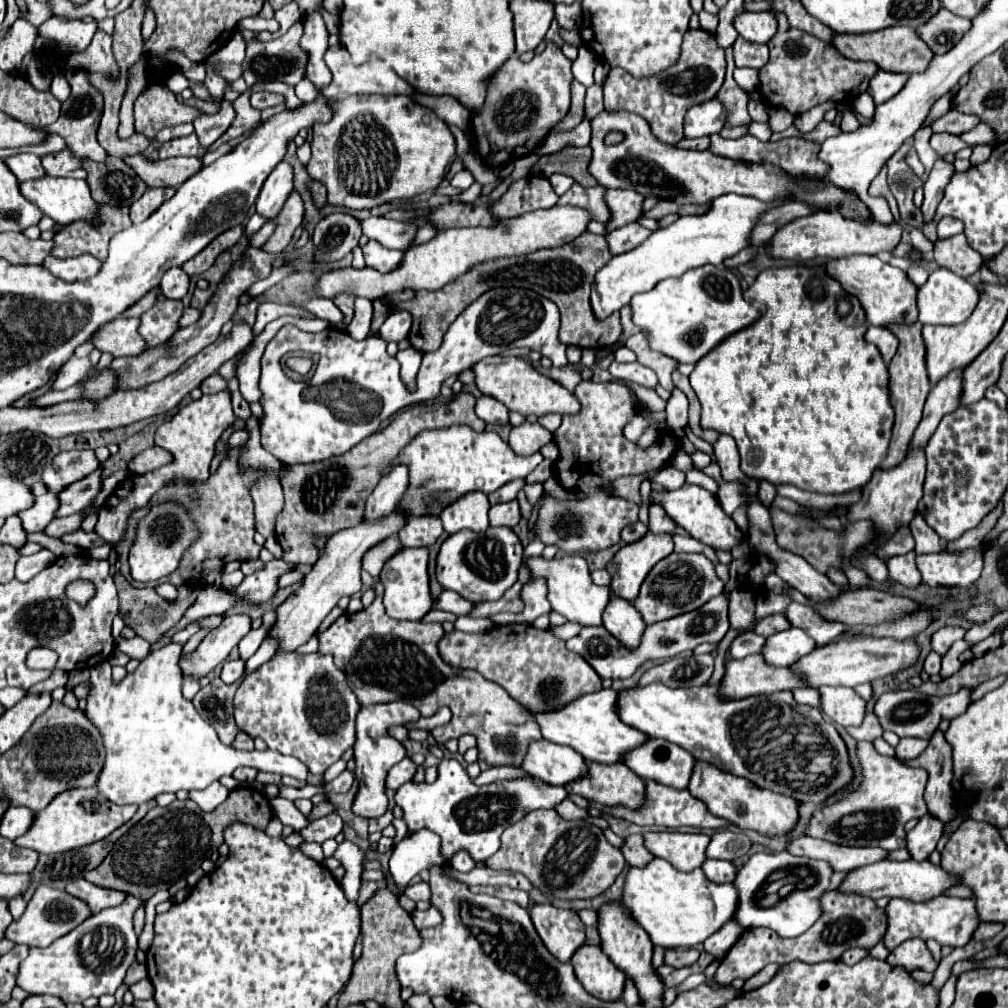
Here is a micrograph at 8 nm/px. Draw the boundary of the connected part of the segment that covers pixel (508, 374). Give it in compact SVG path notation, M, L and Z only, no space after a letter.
M487 357L475 363L473 371L475 371L475 383L479 391L499 399L509 411L535 415L535 417L543 417L547 413L559 413L559 415L579 413L581 403L575 399L571 391L567 391L563 385L555 383L553 379L541 375L521 357Z

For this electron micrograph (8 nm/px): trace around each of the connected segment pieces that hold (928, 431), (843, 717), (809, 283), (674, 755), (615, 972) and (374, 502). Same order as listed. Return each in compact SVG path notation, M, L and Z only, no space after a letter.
M951 371L945 379L941 379L927 397L923 419L911 439L911 449L923 449L931 435L935 433L939 421L945 413L951 413L959 407L959 395L961 395L961 371Z
M821 687L823 713L843 727L859 727L865 717L867 703L849 687Z
M793 265L793 267L781 267L781 269L765 269L757 275L755 283L749 287L751 297L757 297L759 305L759 319L757 323L751 323L751 327L745 327L743 331L737 331L731 335L731 339L725 339L715 347L715 351L709 351L699 363L695 365L693 373L689 375L691 387L697 393L703 413L701 413L701 425L715 429L719 433L727 433L737 441L737 449L741 455L741 469L747 477L755 479L767 479L773 485L789 483L805 491L815 491L815 493L845 493L853 491L857 487L863 487L877 465L883 459L883 451L887 451L887 441L891 437L891 427L893 427L893 409L889 405L889 393L887 393L887 365L879 355L879 349L873 347L863 339L867 331L867 319L865 311L853 295L847 295L839 281L827 275L825 267L815 267L815 265Z
M649 737L645 745L627 753L625 765L641 779L651 779L675 789L687 789L695 757L675 743Z
M581 945L571 957L577 979L587 993L597 999L621 999L625 987L625 973L619 971L597 945Z
M407 465L393 467L387 475L381 477L379 485L369 495L365 505L365 519L379 519L391 513L399 505L399 499L403 497L403 491L407 487L409 487Z

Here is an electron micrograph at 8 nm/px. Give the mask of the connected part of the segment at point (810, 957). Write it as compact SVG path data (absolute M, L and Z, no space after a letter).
M827 891L823 895L823 915L817 919L803 935L795 939L783 939L775 935L775 931L767 927L745 929L737 943L729 949L723 957L715 979L723 985L729 985L733 979L749 979L757 971L761 971L767 963L789 963L789 961L805 961L805 963L819 963L829 959L839 959L843 951L851 947L873 949L887 929L885 911L875 905L873 899L861 895L839 895L837 891Z

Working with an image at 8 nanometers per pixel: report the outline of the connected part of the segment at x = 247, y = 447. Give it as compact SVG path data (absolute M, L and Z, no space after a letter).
M251 417L247 421L247 429L251 431L251 437L249 441L243 445L243 455L241 455L241 463L247 467L247 465L253 465L253 467L267 467L269 471L277 471L281 467L281 463L271 455L267 453L261 443L259 443L259 423L255 417Z

